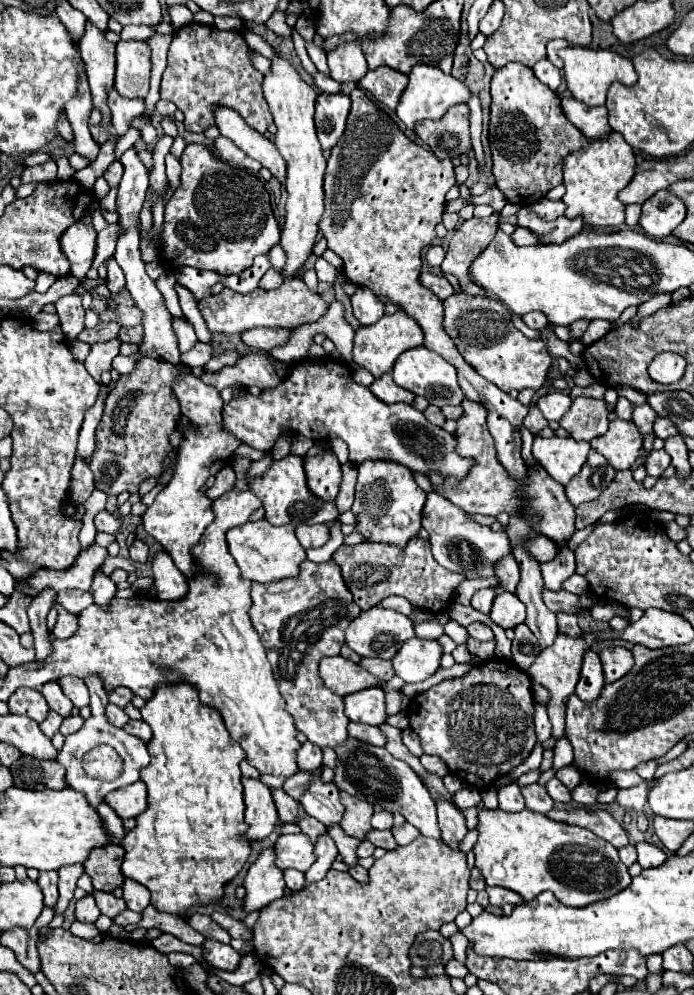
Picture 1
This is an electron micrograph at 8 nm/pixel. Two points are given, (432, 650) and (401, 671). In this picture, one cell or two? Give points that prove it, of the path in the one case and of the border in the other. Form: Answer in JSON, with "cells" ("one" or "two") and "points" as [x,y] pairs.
{"cells":"one","points":[[421,669]]}

